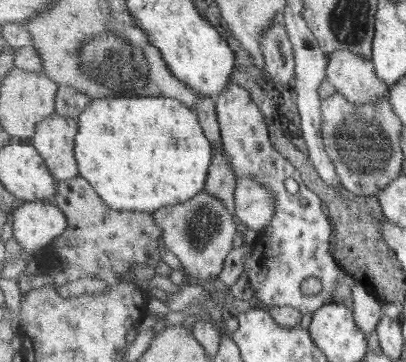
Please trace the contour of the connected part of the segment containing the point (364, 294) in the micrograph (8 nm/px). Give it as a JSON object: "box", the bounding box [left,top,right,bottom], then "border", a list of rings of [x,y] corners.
{"box":[351,284,385,337],"border":[[[357,284],[351,289],[354,320],[368,337],[376,331],[381,318],[385,315],[383,305],[375,300],[365,286]]]}

